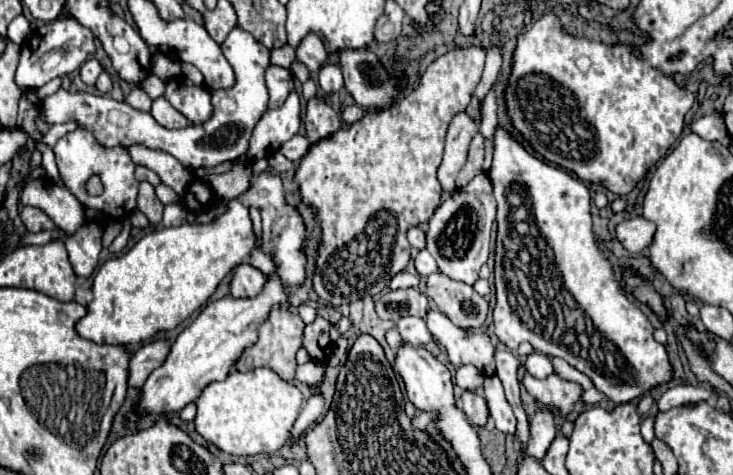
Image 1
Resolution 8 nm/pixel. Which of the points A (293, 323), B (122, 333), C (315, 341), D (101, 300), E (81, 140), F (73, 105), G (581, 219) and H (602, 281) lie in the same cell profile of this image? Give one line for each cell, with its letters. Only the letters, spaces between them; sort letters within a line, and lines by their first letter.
A
B D
C
E
F
G H

